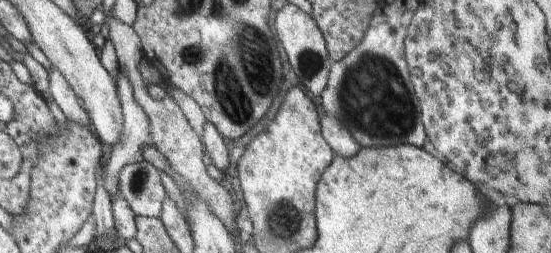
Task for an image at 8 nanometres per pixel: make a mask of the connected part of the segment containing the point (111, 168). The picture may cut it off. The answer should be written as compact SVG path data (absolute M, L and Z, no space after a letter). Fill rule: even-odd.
M118 69L118 77L114 81L114 87L116 87L116 93L118 93L118 99L120 99L120 105L122 105L122 117L124 117L124 129L122 129L122 135L120 135L120 141L110 149L110 159L106 163L106 167L102 169L102 179L104 179L104 187L106 187L106 193L110 193L110 197L116 197L120 191L118 191L118 177L120 177L120 169L130 165L130 163L140 163L144 157L142 157L142 151L144 147L150 147L152 145L152 139L150 139L150 121L148 117L144 115L142 107L134 101L134 91L132 91L132 85L126 77L124 71Z

